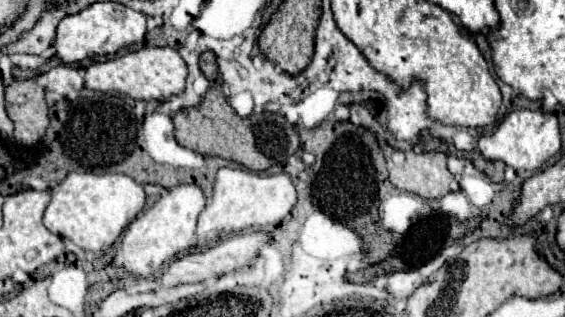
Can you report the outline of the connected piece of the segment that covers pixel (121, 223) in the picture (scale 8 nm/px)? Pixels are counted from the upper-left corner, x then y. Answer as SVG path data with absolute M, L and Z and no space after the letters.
M68 173L52 193L52 201L44 213L44 225L64 241L70 253L80 259L94 261L112 247L128 223L144 209L144 203L146 195L142 185L128 175Z

